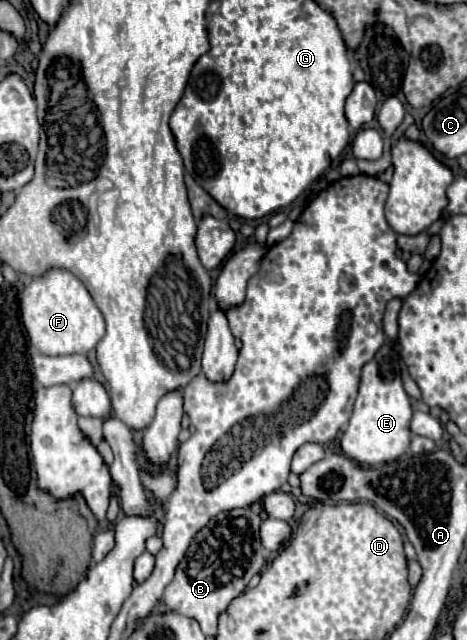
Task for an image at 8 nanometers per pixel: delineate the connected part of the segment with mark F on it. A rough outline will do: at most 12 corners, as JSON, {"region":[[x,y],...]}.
{"region":[[49,268],[19,294],[27,354],[87,354],[105,320]]}

